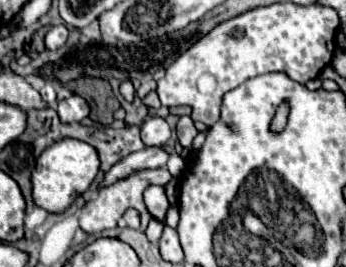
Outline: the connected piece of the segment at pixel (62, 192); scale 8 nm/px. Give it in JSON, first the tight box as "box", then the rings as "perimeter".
{"box":[33,139,99,213],"perimeter":[[[61,139],[47,147],[33,169],[33,201],[47,213],[63,213],[83,195],[99,171],[99,157],[93,147],[77,139]]]}

